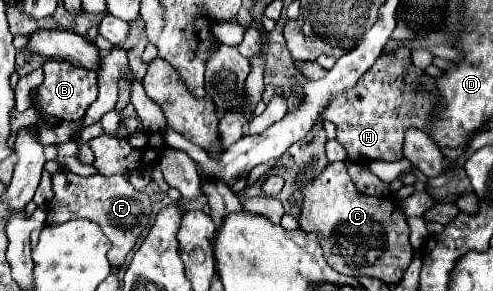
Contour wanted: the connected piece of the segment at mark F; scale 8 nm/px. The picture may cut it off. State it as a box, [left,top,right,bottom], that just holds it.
[48,170,152,272]

